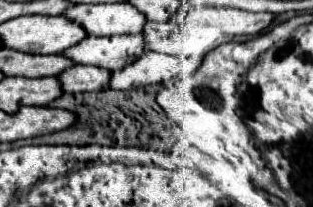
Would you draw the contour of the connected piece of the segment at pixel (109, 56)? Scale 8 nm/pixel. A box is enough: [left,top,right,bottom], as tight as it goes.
[62,35,144,71]

